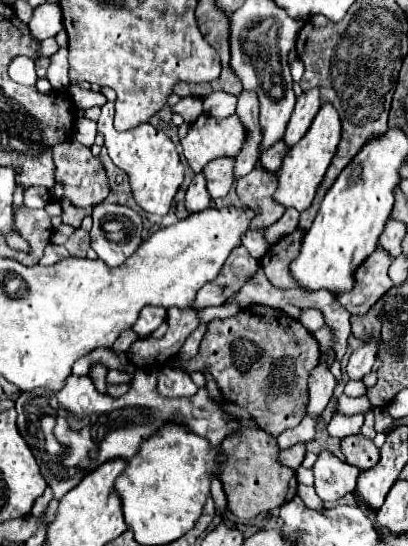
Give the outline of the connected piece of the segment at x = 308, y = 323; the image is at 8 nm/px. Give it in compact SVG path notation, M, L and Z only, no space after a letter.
M306 308L306 310L302 310L302 312L300 312L298 322L300 322L306 330L316 332L318 328L322 328L322 326L324 326L324 316L322 316L322 312L320 312L320 310L316 310L316 308Z

